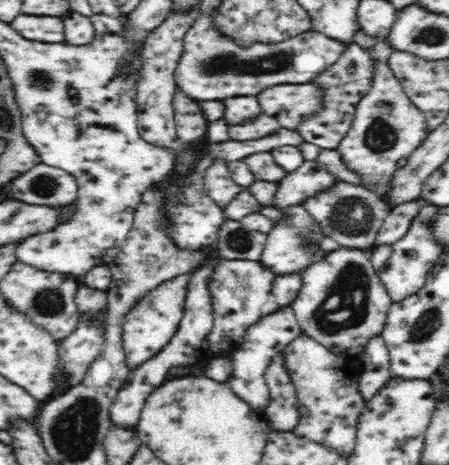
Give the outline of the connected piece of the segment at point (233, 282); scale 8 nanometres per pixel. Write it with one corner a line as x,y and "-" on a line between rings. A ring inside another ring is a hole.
251,257
220,258
208,280
213,305
213,328
209,333
209,350
219,356
239,346
245,331
265,315
279,310
280,306
271,302
271,289
275,274

